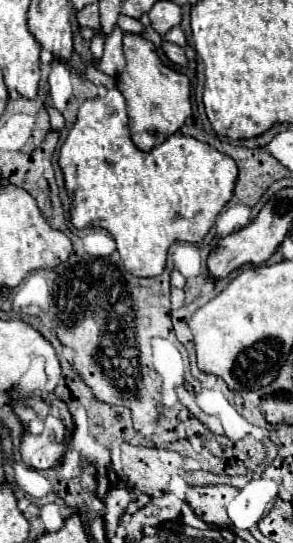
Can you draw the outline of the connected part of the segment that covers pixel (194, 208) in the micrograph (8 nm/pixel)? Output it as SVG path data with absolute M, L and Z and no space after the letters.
M110 89L106 97L86 99L78 111L78 121L70 129L60 147L58 165L66 179L66 189L72 197L72 225L76 229L102 227L112 233L118 245L120 259L132 275L158 277L166 267L168 247L174 241L200 243L214 225L222 207L230 201L238 167L234 159L186 135L170 135L150 153L140 151L128 133L126 101L118 89Z

